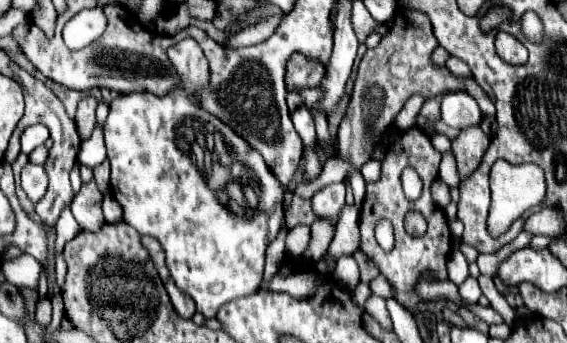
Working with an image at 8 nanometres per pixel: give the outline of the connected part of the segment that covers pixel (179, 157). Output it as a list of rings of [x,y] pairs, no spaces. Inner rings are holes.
[[[192,38],[172,46],[168,50],[168,58],[176,64],[186,88],[174,90],[162,98],[150,92],[120,94],[110,104],[110,114],[104,122],[106,150],[112,164],[110,190],[124,210],[124,222],[128,222],[138,234],[154,236],[162,244],[168,270],[178,288],[192,296],[198,312],[206,318],[214,318],[222,304],[248,296],[260,288],[266,248],[280,232],[284,220],[284,188],[274,180],[266,164],[260,164],[262,156],[258,152],[252,162],[244,162],[244,150],[250,146],[234,134],[234,156],[238,156],[238,160],[242,160],[242,164],[258,176],[262,196],[258,200],[258,212],[254,212],[252,218],[230,216],[230,212],[218,204],[214,192],[206,188],[202,172],[198,172],[190,156],[176,146],[176,130],[186,118],[206,120],[212,126],[226,126],[196,106],[190,98],[190,90],[198,90],[208,84],[208,62],[202,48]],[[256,164],[260,164],[258,170]]]

